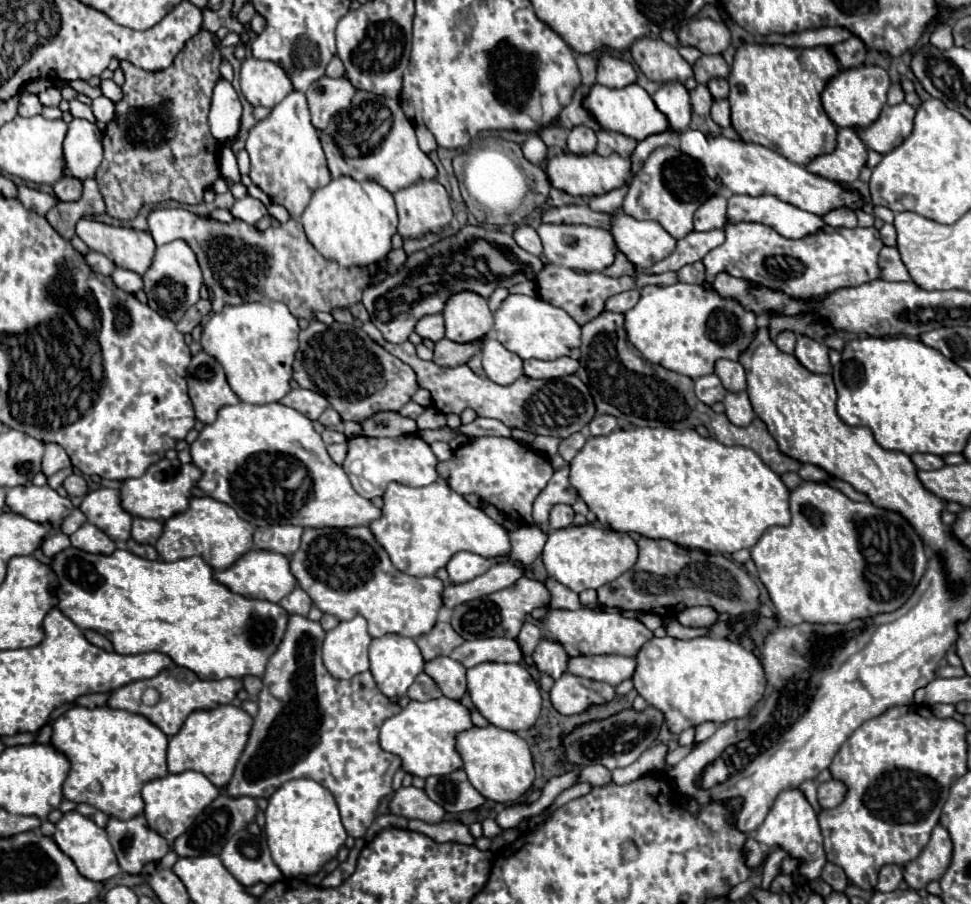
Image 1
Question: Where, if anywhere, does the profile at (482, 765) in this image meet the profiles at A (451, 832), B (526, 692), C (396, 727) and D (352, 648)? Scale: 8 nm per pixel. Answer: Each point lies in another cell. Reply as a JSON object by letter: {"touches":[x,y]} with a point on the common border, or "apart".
{"A":"apart","B":{"touches":[503,728]},"C":{"touches":[455,742]},"D":"apart"}

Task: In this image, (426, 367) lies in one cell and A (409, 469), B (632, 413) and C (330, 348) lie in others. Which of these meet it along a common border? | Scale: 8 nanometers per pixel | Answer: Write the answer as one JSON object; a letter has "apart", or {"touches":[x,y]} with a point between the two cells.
{"A":"apart","B":{"touches":[589,391]},"C":{"touches":[405,363]}}

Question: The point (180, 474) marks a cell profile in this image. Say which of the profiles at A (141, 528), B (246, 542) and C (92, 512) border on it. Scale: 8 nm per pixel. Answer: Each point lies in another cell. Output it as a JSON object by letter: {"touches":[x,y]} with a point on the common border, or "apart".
{"A":{"touches":[148,518]},"B":{"touches":[179,512]},"C":{"touches":[122,506]}}

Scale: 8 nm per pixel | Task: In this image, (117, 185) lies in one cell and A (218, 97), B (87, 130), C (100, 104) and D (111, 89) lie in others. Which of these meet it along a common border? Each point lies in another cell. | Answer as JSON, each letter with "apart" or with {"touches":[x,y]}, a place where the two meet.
{"A":{"touches":[208,113]},"B":{"touches":[102,153]},"C":{"touches":[114,115]},"D":{"touches":[122,95]}}

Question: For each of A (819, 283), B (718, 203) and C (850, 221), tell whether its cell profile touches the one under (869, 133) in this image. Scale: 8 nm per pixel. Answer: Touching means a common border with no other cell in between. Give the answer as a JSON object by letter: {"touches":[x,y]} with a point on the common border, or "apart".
{"A":"apart","B":"apart","C":"apart"}

